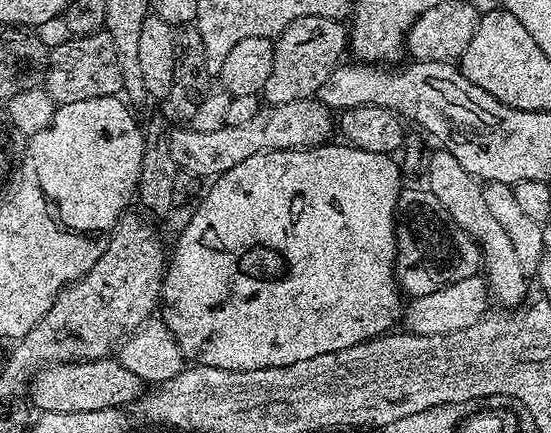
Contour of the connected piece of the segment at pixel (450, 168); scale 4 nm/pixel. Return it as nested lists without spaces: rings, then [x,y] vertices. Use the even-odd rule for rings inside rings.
[[[437,149],[430,155],[430,168],[426,171],[425,186],[434,194],[436,201],[446,210],[446,218],[464,229],[466,235],[472,235],[482,250],[482,265],[487,288],[496,304],[503,303],[503,308],[518,309],[523,306],[522,298],[526,295],[526,279],[528,273],[516,258],[512,241],[508,233],[496,222],[496,217],[489,211],[482,192],[483,184],[475,179],[452,153],[444,149]]]

